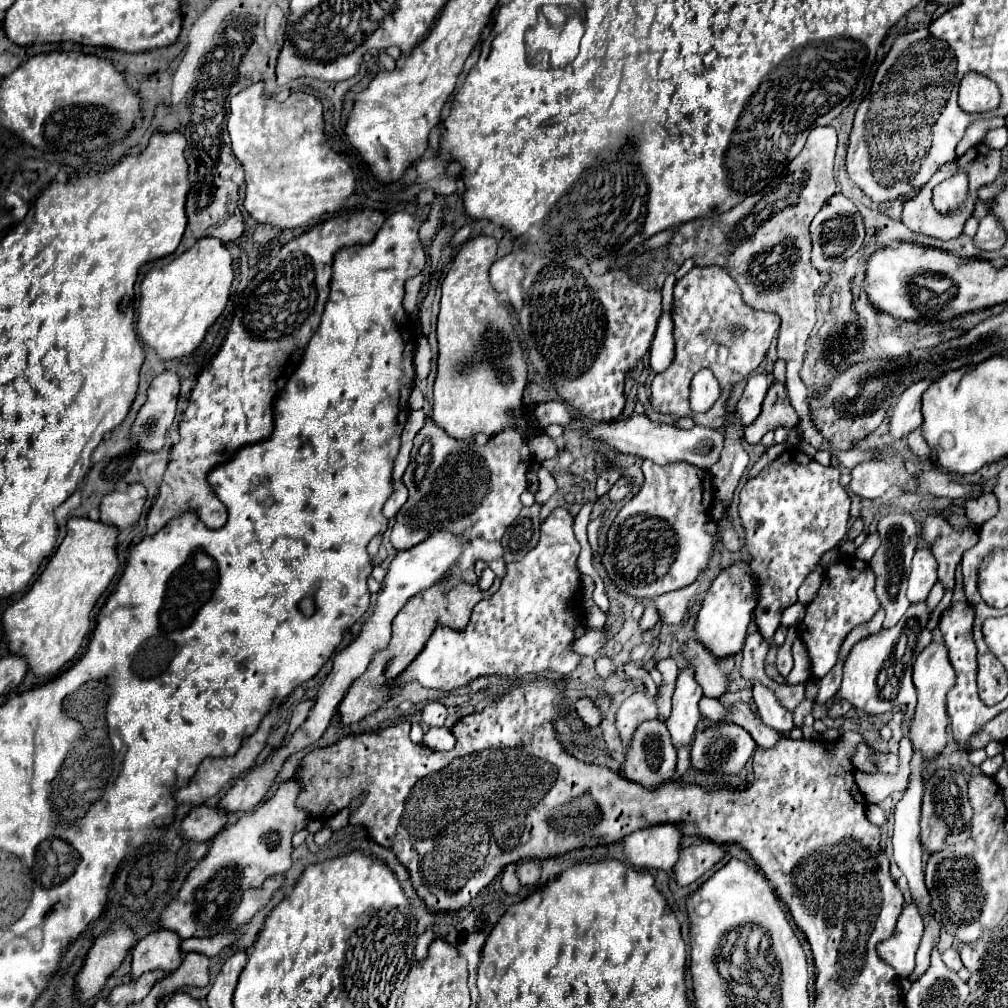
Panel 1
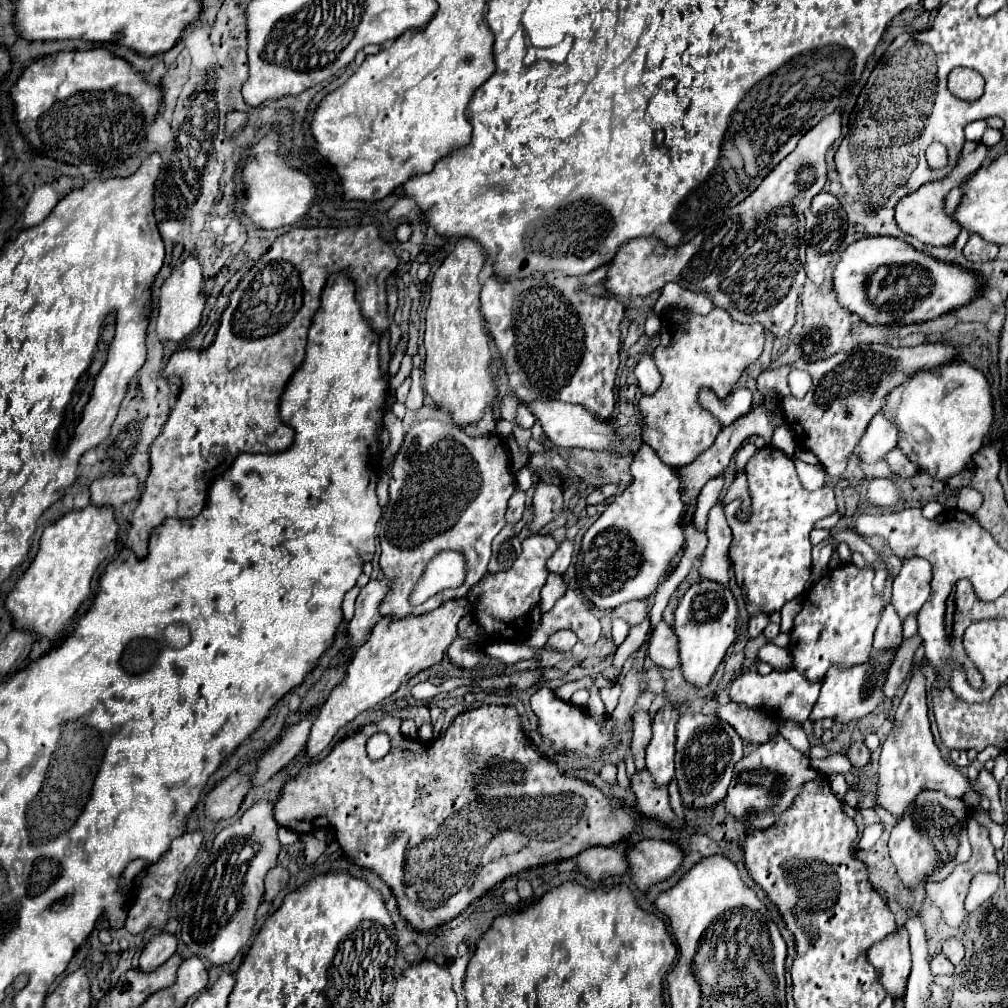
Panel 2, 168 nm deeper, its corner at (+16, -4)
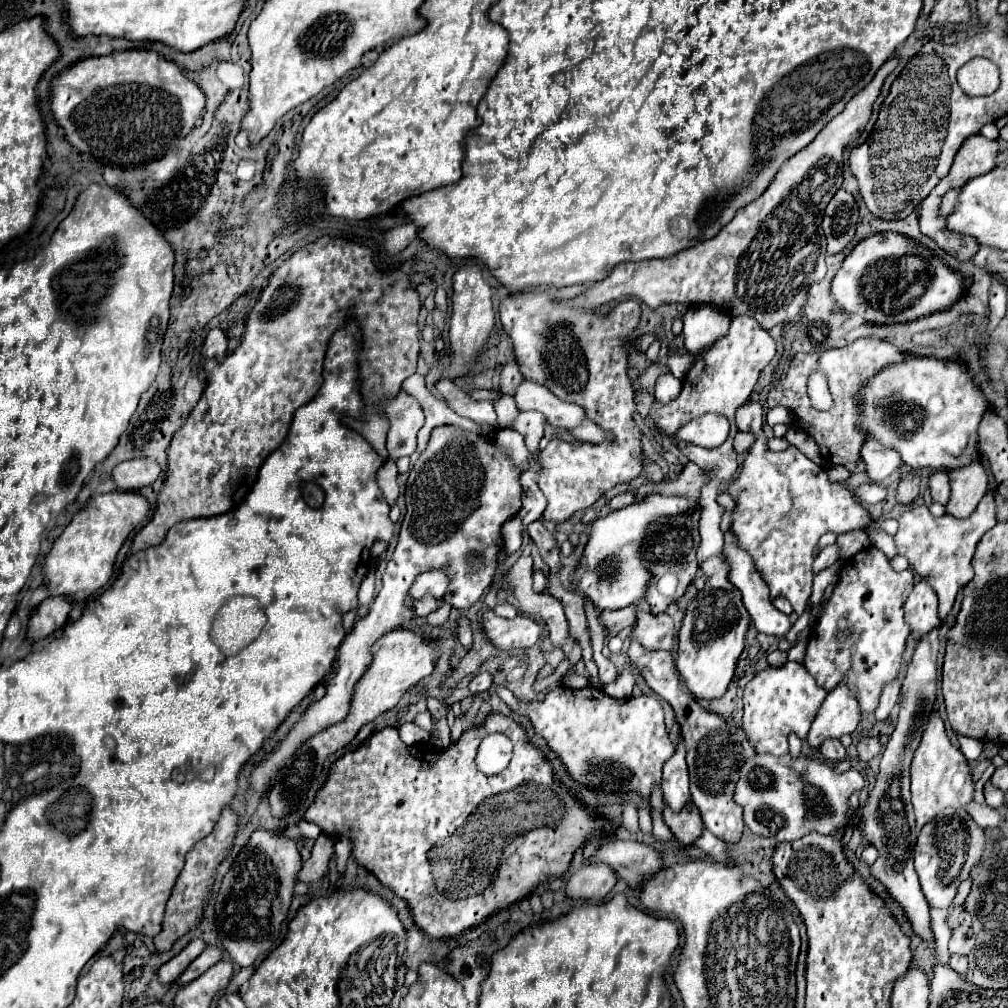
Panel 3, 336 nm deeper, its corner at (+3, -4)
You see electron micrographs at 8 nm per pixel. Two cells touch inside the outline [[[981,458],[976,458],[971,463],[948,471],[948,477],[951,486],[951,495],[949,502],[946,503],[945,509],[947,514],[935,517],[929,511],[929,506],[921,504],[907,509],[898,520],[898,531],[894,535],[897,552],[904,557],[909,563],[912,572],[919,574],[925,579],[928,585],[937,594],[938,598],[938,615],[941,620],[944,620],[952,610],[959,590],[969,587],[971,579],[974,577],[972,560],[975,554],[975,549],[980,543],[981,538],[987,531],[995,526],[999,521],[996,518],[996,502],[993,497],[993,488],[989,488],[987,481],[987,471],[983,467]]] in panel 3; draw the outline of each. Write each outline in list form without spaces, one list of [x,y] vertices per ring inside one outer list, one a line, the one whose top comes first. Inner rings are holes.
[[[981,458],[948,471],[951,495],[945,509],[947,514],[958,519],[969,517],[977,508],[979,501],[987,494],[989,484],[987,471]]]
[[[993,488],[979,501],[977,508],[965,519],[944,514],[935,517],[929,506],[921,504],[907,509],[898,520],[898,531],[894,535],[897,552],[909,563],[912,572],[919,574],[937,594],[938,615],[944,620],[952,610],[959,590],[969,587],[974,577],[972,560],[975,549],[987,531],[999,521],[996,518],[996,502]]]

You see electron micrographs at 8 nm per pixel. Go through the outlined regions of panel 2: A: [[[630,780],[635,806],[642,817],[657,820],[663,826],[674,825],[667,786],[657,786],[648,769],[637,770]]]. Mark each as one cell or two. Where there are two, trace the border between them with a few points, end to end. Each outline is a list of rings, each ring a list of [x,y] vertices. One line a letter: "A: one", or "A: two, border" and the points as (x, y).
A: one

